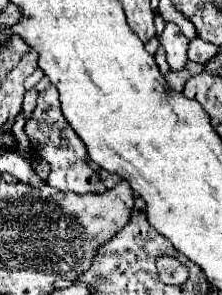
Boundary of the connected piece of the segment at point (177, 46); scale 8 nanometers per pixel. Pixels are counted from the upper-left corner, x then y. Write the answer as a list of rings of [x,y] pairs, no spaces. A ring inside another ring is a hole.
[[[167,23],[165,31],[159,35],[159,41],[167,53],[167,63],[171,71],[185,69],[189,39],[179,31],[179,27],[175,23]]]

